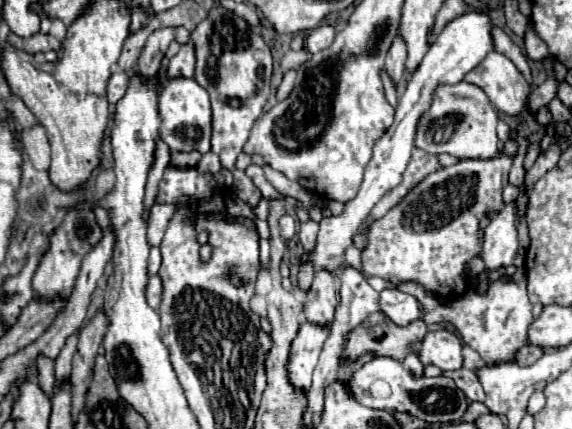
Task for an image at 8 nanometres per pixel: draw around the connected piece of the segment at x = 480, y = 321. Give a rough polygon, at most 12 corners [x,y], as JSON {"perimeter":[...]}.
{"perimeter":[[500,278],[486,296],[450,302],[418,282],[424,322],[452,324],[486,366],[516,362],[528,344],[526,280]]}

